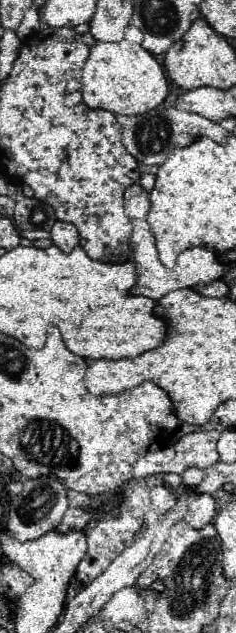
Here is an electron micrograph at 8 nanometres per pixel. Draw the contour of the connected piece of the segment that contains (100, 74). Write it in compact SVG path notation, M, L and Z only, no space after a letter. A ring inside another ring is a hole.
M129 25L121 43L95 43L91 47L91 55L85 61L83 77L81 77L81 93L83 103L91 109L107 109L115 115L139 115L159 107L167 93L169 81L163 67L157 59L141 49L143 33Z

